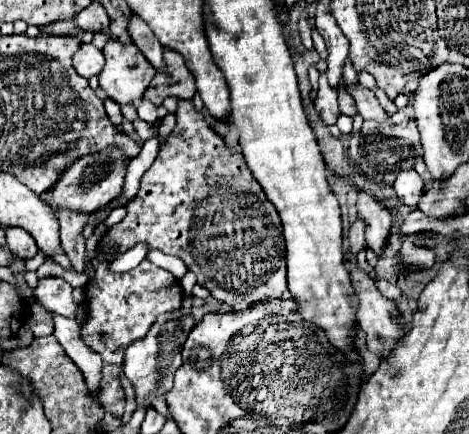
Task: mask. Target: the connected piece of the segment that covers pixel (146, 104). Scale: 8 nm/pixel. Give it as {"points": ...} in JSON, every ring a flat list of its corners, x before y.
{"points":[[141,99,137,103,137,115,139,115,139,119,143,119,147,123,155,123,155,119,159,119,157,111,155,111,155,105,149,99]]}

